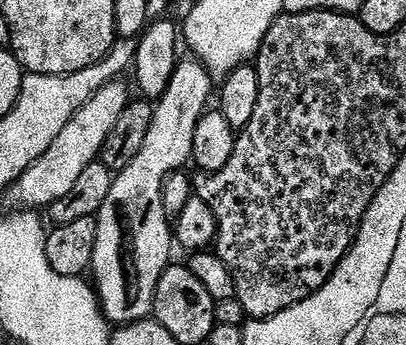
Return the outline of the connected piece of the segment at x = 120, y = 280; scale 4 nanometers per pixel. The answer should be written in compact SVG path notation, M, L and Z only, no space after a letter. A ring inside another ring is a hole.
M153 20L135 42L136 81L144 92L141 94L148 99L161 96L160 102L155 102L154 123L150 123L150 132L146 135L146 143L142 143L142 151L138 151L138 156L135 157L134 163L130 163L130 167L115 174L110 195L106 195L106 203L95 216L98 243L94 243L94 259L90 273L91 276L96 276L94 288L96 296L100 298L104 320L116 327L133 325L151 314L158 279L173 260L172 249L174 250L174 229L162 207L164 181L171 173L183 170L184 164L192 161L194 127L198 127L198 119L202 119L209 108L208 100L211 97L213 100L214 97L214 80L199 60L189 59L190 61L182 62L176 69L176 39L178 43L177 22L175 25L172 21Z

